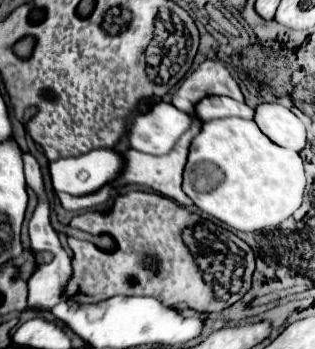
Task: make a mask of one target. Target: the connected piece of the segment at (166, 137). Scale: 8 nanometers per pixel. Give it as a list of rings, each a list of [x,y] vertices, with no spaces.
[[[160,100],[148,112],[130,118],[126,130],[128,146],[144,154],[166,154],[188,126],[190,118],[184,112]]]

